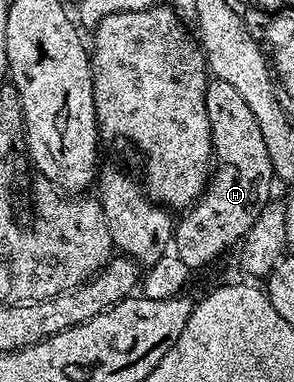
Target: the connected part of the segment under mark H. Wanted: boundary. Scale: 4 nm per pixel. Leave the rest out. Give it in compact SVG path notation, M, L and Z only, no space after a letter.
M211 80L207 89L207 112L210 113L214 166L204 192L174 223L174 253L191 269L214 262L232 246L233 250L273 198L270 153L266 153L262 129L258 129L258 121L245 99L239 96L238 89L228 81Z

